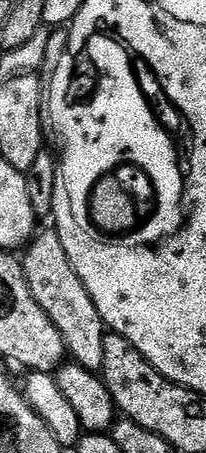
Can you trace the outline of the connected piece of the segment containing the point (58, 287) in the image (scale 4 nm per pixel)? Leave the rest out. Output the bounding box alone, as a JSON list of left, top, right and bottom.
[23,231,107,370]

